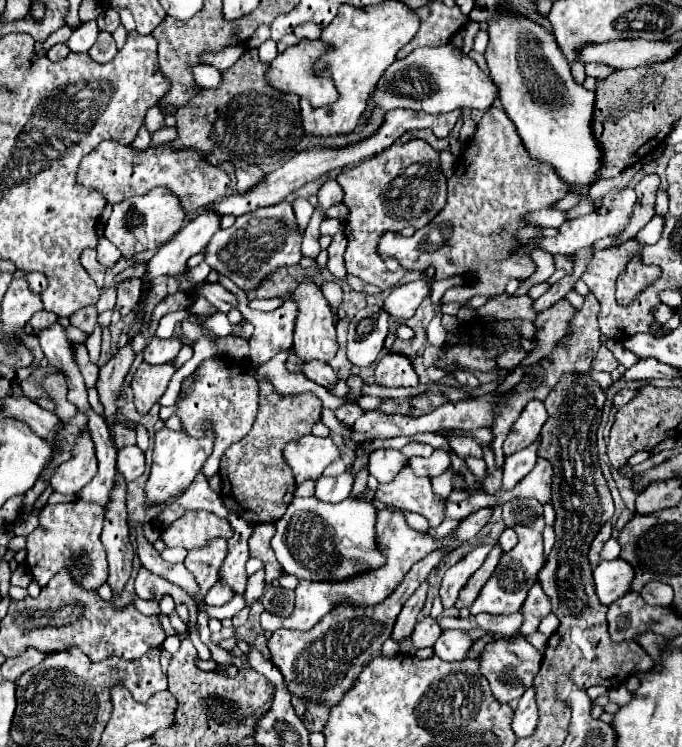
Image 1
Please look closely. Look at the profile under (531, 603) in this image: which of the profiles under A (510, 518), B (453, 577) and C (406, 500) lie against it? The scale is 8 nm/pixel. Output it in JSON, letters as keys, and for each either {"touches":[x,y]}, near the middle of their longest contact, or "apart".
{"A":{"touches":[527,594]},"B":"apart","C":"apart"}

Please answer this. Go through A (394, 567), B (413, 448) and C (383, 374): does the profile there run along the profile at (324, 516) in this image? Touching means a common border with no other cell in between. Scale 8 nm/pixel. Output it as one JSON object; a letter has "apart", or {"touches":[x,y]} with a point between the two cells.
{"A":{"touches":[357,572]},"B":"apart","C":"apart"}

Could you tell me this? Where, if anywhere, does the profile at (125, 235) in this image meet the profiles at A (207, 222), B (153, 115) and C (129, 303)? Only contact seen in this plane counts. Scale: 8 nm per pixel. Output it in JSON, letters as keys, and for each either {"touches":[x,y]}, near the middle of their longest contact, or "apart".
{"A":{"touches":[171,238]},"B":"apart","C":"apart"}

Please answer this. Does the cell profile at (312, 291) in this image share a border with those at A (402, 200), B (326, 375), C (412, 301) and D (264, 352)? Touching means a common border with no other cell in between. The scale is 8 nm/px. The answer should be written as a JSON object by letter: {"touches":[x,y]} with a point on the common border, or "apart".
{"A":"apart","B":{"touches":[316,359]},"C":"apart","D":{"touches":[294,321]}}

